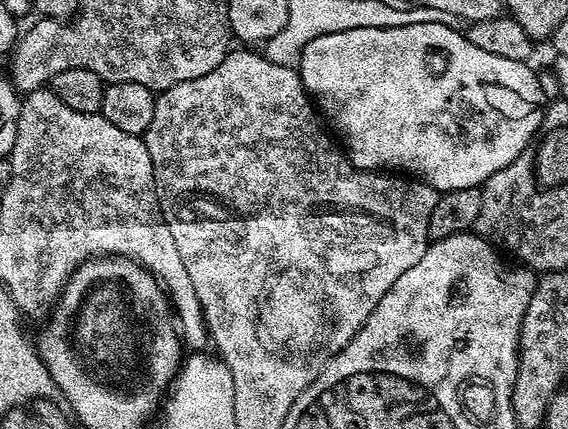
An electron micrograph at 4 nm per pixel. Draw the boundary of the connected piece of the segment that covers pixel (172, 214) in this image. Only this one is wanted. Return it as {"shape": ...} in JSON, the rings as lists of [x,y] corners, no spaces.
{"shape":[[[248,47],[236,48],[228,52],[210,75],[163,90],[154,103],[154,119],[150,119],[150,127],[142,136],[154,167],[160,210],[166,219],[166,227],[170,227],[170,235],[174,235],[178,255],[182,255],[182,263],[186,263],[186,272],[194,282],[194,291],[198,291],[198,303],[202,303],[211,344],[214,349],[216,345],[215,352],[234,379],[234,401],[240,401],[244,409],[252,409],[252,405],[256,405],[256,413],[260,413],[260,401],[268,401],[264,409],[272,409],[272,405],[276,405],[276,413],[280,413],[288,401],[294,404],[292,397],[298,399],[300,385],[312,377],[320,361],[332,350],[350,343],[366,319],[370,319],[370,311],[378,307],[382,295],[386,295],[386,291],[398,283],[398,278],[405,271],[410,271],[418,259],[422,259],[430,244],[430,215],[434,215],[440,193],[419,179],[369,171],[353,165],[347,152],[330,136],[329,130],[320,126],[321,118],[300,81],[299,72],[291,65],[274,63],[263,52]]]}

